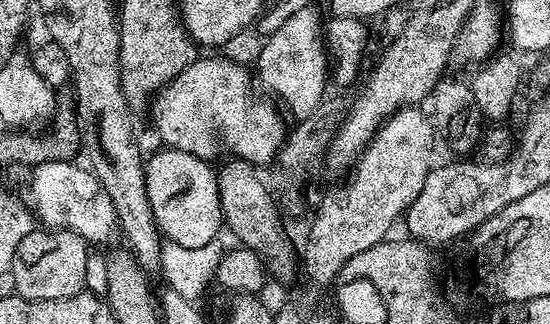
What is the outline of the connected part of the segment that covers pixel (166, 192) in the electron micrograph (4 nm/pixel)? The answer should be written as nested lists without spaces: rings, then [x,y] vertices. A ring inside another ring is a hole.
[[[171,148],[161,149],[162,152],[152,155],[145,161],[142,185],[147,192],[148,206],[152,217],[159,227],[161,235],[167,240],[186,249],[200,249],[217,239],[216,235],[223,227],[217,173],[209,161],[196,157],[188,152]]]

